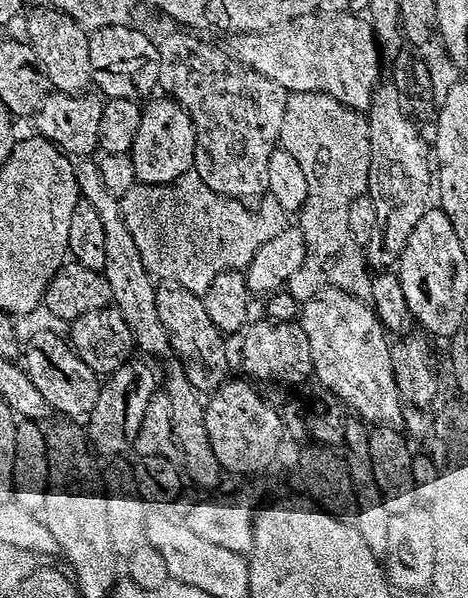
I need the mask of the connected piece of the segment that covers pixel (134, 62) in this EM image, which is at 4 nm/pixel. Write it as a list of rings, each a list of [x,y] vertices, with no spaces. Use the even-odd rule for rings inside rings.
[[[130,24],[124,26],[104,26],[93,29],[89,33],[88,42],[88,62],[92,62],[92,74],[90,79],[93,87],[97,89],[103,97],[115,100],[116,98],[128,98],[129,100],[141,101],[142,96],[149,97],[150,91],[158,88],[158,75],[160,74],[160,54],[158,44],[150,41],[140,29],[134,28]]]

